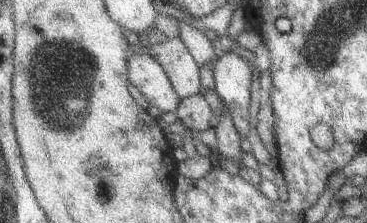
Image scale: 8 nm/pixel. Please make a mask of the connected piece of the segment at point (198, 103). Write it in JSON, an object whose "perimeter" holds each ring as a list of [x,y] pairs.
{"perimeter":[[[201,93],[182,100],[175,113],[189,129],[195,131],[211,129],[211,119],[215,117],[211,103]]]}

